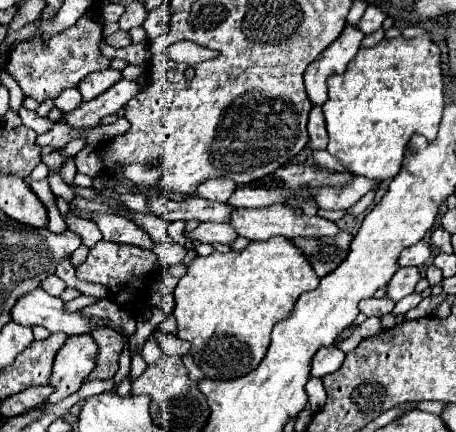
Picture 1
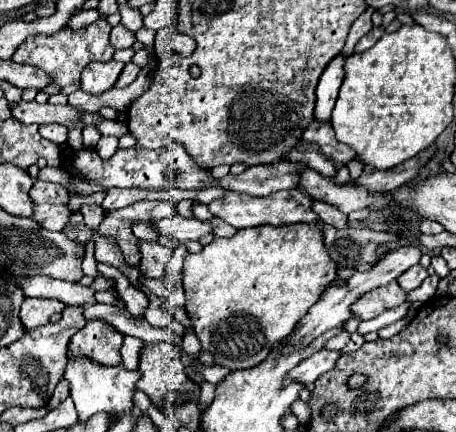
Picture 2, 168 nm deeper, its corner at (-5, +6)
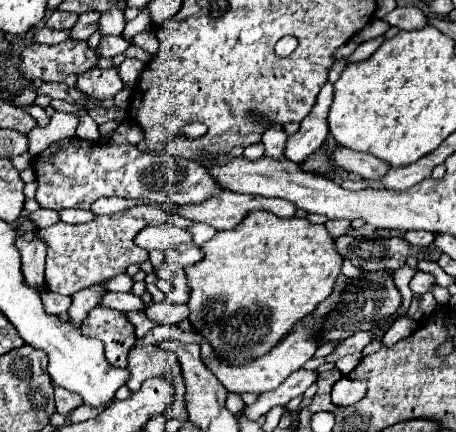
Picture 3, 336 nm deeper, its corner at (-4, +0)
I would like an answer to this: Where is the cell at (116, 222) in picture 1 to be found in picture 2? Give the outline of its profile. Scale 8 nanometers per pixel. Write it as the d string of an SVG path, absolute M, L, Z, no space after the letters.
M138 240L138 246L142 254L142 260L138 264L140 270L138 282L142 284L144 278L162 278L172 250L162 246L160 242L146 242L146 240Z

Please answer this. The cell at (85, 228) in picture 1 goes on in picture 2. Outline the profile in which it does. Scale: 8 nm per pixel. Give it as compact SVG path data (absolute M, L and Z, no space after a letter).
M96 262L96 264L98 264L98 272L100 272L102 276L112 278L112 280L116 282L116 290L118 290L118 294L122 296L122 300L126 302L126 310L128 310L134 318L144 318L144 312L146 312L146 308L148 308L148 296L146 296L142 290L134 288L134 286L128 282L128 278L126 278L118 268L114 268L114 266L110 266L110 264L104 264L104 262Z

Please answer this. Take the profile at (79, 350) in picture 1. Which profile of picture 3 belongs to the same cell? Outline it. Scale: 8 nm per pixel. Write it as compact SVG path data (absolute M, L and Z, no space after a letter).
M97 306L81 322L81 332L85 336L99 338L107 344L107 362L115 368L125 368L127 352L135 344L135 328L127 316L119 310Z

